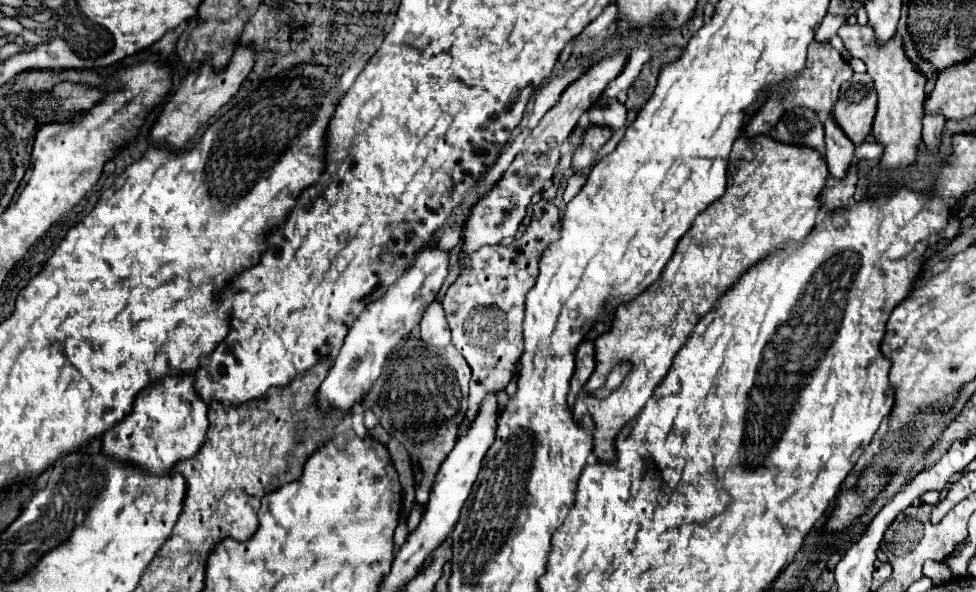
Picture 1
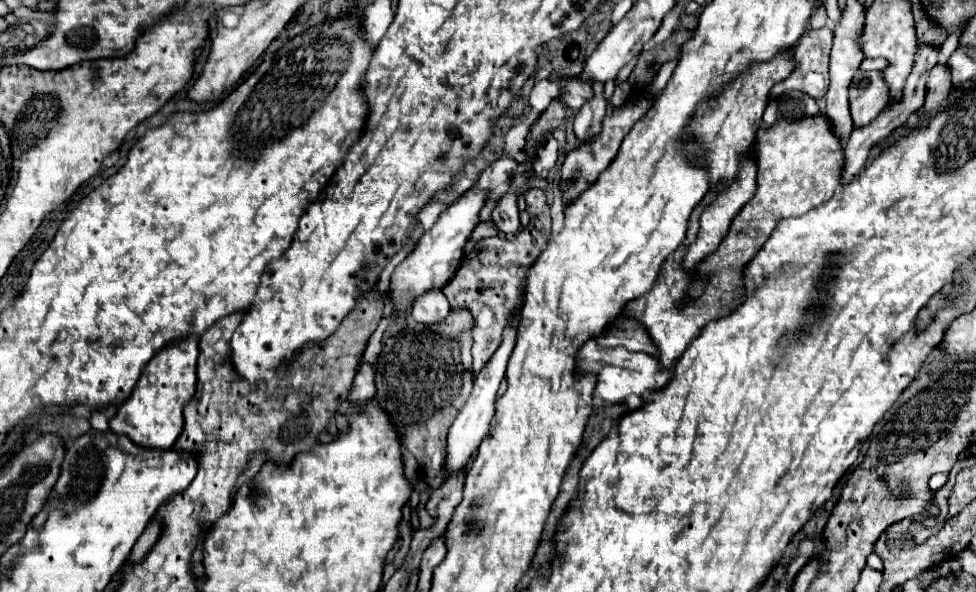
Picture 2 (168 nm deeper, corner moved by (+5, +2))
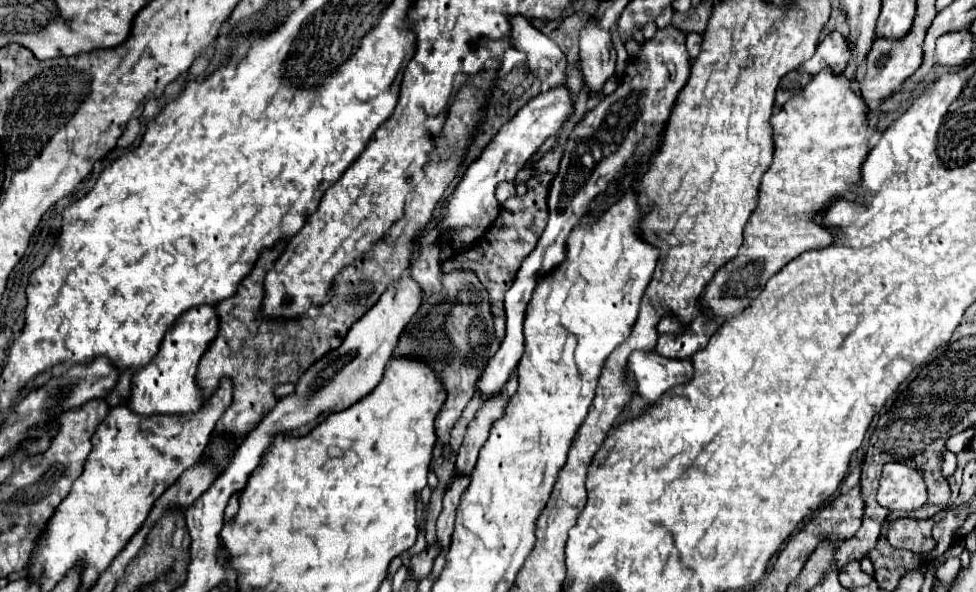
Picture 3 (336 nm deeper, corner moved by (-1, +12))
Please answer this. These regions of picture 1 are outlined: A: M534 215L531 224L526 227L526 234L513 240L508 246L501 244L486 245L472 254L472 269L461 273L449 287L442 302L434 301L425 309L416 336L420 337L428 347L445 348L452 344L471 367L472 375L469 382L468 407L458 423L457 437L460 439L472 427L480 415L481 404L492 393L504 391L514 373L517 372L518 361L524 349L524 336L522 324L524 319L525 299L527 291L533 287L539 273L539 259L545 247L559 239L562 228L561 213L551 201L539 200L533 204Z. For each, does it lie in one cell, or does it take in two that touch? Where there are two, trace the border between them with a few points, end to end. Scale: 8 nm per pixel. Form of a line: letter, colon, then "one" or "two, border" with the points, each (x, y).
A: two, border (440, 303), (446, 323), (452, 343)

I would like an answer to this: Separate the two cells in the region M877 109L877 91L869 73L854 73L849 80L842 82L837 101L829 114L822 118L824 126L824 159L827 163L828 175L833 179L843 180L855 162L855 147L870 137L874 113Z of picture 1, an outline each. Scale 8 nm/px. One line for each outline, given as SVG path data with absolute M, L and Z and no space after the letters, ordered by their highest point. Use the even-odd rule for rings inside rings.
M854 73L842 82L830 117L855 147L870 137L874 113L877 109L877 91L869 73Z
M829 114L822 118L824 126L824 144L826 147L824 159L827 163L828 175L833 179L843 180L855 162L855 145L837 127Z

